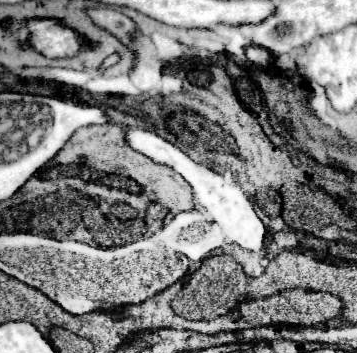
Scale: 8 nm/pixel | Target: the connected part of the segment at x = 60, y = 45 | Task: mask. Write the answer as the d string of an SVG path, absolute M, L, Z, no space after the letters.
M31 19L27 23L27 29L29 29L27 45L31 45L49 59L71 57L71 53L79 49L79 37L75 37L71 29L55 25L55 21L51 19Z

